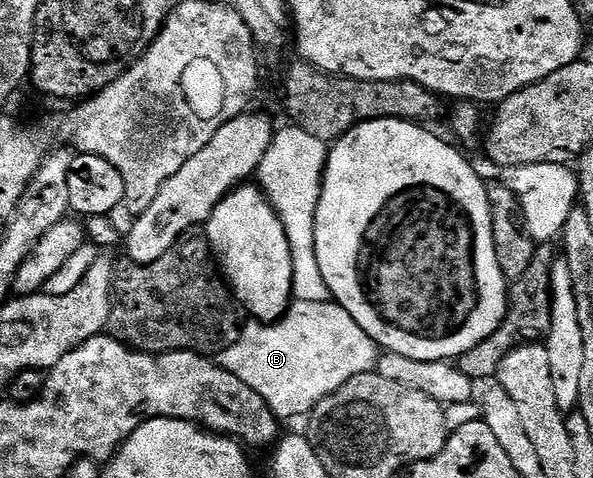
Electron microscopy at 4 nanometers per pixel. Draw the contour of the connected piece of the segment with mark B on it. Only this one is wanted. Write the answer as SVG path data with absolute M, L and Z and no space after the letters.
M296 300L277 322L247 321L238 342L217 353L216 361L262 397L277 419L286 420L309 415L318 401L351 378L375 371L379 357L379 345L336 301Z

